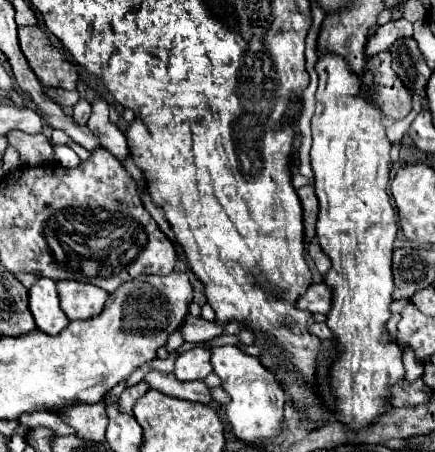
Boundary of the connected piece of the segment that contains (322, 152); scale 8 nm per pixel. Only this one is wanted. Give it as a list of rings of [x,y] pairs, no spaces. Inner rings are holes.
[[[321,54],[315,70],[319,74],[317,108],[311,120],[313,146],[311,146],[311,168],[315,174],[315,194],[319,198],[317,238],[323,252],[331,258],[331,270],[325,276],[325,284],[333,288],[333,308],[327,314],[327,326],[333,330],[339,342],[339,358],[331,364],[331,386],[337,396],[337,416],[343,424],[357,430],[371,424],[379,414],[385,412],[387,388],[403,378],[405,368],[401,362],[401,350],[389,340],[385,322],[389,320],[389,304],[393,302],[393,276],[391,276],[391,254],[397,236],[397,218],[387,194],[389,184],[389,150],[391,142],[383,126],[383,112],[375,106],[373,98],[363,94],[363,82],[357,80],[345,58],[337,54]]]

